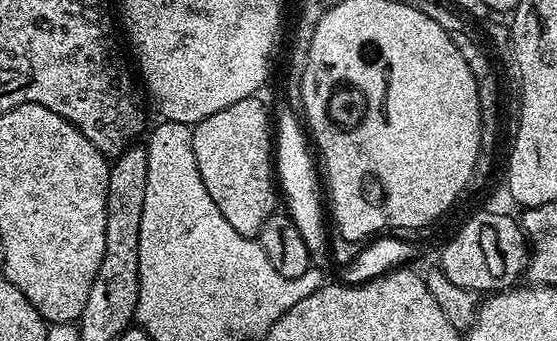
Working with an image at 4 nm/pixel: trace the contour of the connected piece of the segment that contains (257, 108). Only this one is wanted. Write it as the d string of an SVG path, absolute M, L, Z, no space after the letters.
M261 96L240 99L240 103L232 103L232 107L224 107L224 111L216 111L216 115L208 115L208 119L193 126L192 151L196 155L196 167L200 167L200 179L204 179L204 187L208 187L208 195L212 195L212 203L220 207L220 215L240 231L240 235L254 237L264 227L264 219L279 208L279 190L276 188L276 161L272 156L272 113L266 110Z

